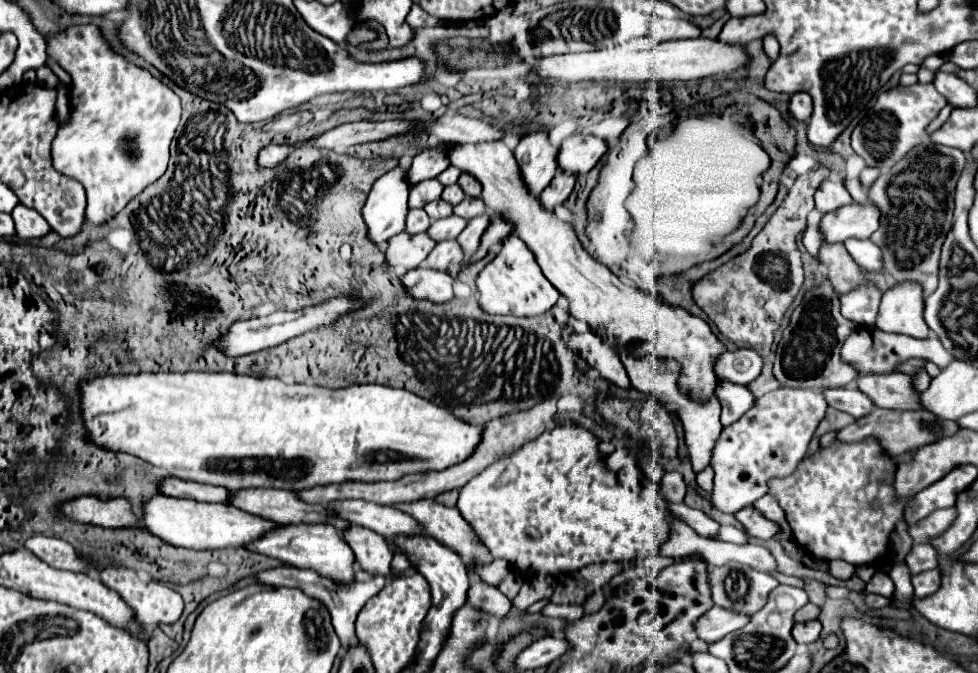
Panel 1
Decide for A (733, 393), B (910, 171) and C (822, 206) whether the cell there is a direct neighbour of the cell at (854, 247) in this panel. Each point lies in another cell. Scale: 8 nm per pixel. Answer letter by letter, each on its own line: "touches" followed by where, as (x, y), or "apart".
A: apart
B: touches (881, 254)
C: apart

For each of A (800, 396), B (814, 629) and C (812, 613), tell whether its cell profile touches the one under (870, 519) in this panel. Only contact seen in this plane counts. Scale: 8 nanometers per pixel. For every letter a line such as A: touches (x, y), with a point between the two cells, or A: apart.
A: touches (782, 476)
B: apart
C: apart

